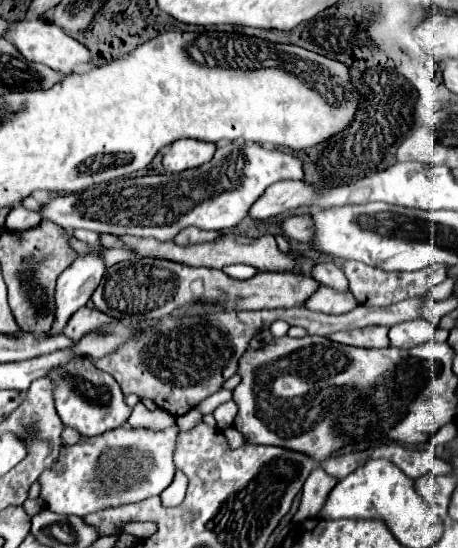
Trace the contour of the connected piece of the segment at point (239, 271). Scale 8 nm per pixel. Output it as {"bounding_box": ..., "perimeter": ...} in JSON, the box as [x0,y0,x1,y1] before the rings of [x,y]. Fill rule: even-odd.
{"bounding_box":[222,265,258,279],"perimeter":[[[226,265],[224,269],[222,269],[228,277],[232,277],[232,279],[250,279],[250,277],[254,277],[258,271],[254,269],[254,267],[250,267],[250,265]]]}

